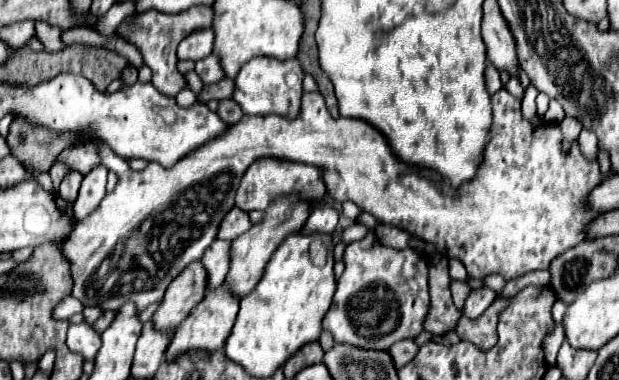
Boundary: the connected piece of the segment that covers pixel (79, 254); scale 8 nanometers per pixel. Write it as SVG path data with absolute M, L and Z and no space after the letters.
M505 88L491 96L493 126L489 142L485 144L483 160L475 178L463 186L447 186L437 174L425 174L413 164L403 162L391 150L387 138L361 118L333 118L319 92L303 94L301 112L295 120L281 116L243 116L233 124L223 138L183 156L175 166L163 168L157 162L149 162L143 170L131 170L123 164L107 142L95 138L97 152L103 166L117 172L117 188L103 198L99 208L91 212L83 222L75 226L71 238L63 244L63 254L71 262L71 274L75 276L73 296L85 306L103 306L105 310L119 310L125 302L133 302L137 310L145 310L157 304L169 282L181 274L181 270L199 260L207 246L217 238L219 226L227 212L235 206L235 190L253 160L263 156L285 158L293 162L307 162L325 168L327 194L337 202L351 200L359 208L373 214L381 224L393 224L409 230L425 242L433 242L437 250L447 258L459 258L467 272L481 280L483 276L497 272L505 280L525 274L529 270L547 270L551 260L563 254L567 248L585 240L585 222L595 218L595 212L583 210L583 198L603 178L597 162L587 162L575 144L569 154L561 152L561 130L557 124L547 124L547 134L533 134L529 122L521 118L521 100L513 98Z

